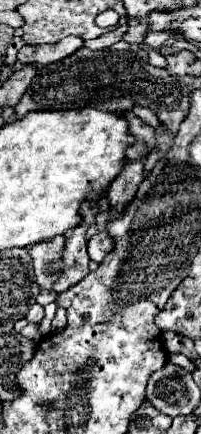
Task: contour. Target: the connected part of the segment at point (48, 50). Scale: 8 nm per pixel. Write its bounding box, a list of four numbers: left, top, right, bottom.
[18,37,84,67]

